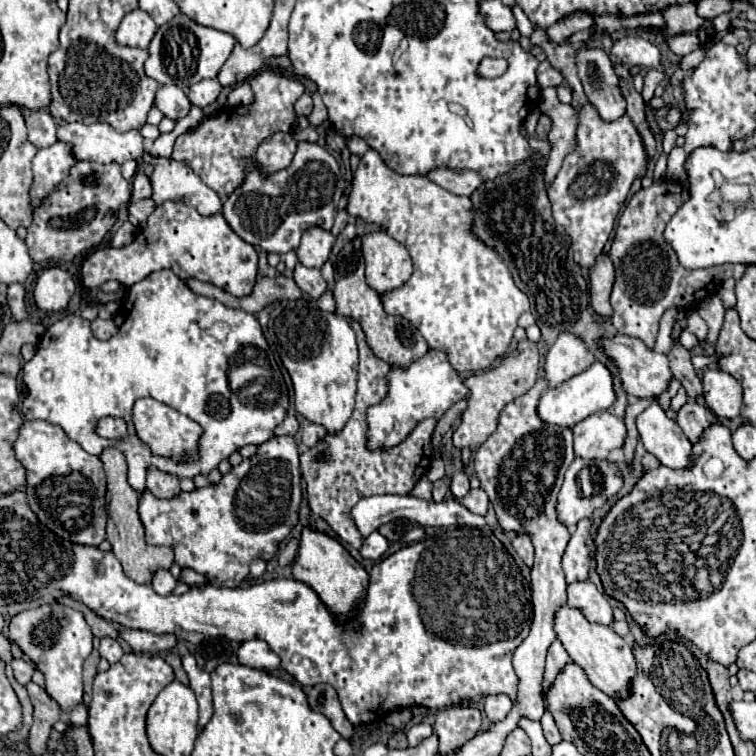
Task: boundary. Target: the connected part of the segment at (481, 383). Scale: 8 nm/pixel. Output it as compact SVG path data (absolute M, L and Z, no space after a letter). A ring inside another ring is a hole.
M525 339L525 341L519 341L517 351L511 355L505 355L497 367L467 377L465 385L469 385L471 389L469 405L461 415L461 425L453 433L453 445L457 449L469 447L475 451L477 445L481 445L481 441L485 441L497 429L497 419L503 407L533 387L537 379L537 369L539 369L539 347L537 343Z

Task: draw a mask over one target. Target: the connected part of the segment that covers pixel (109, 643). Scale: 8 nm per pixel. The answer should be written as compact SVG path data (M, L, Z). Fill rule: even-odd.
M105 637L105 639L101 639L99 655L101 655L103 659L107 659L109 663L117 663L117 661L123 657L123 649L121 649L121 645L119 645L117 639Z

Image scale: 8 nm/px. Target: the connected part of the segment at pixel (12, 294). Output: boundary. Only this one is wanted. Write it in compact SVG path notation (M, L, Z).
M11 283L9 291L7 291L7 301L13 313L15 321L21 321L27 317L27 309L25 309L25 287L23 283Z

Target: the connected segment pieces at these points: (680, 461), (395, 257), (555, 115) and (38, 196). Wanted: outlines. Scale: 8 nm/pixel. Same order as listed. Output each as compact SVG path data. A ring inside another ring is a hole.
M655 401L637 417L637 431L643 445L665 467L689 469L695 463L693 443L683 435L677 421L669 419L661 405Z
M385 231L365 233L361 237L365 255L367 283L381 295L389 289L401 287L413 273L407 249L389 237Z
M547 87L541 91L541 105L539 109L547 113L553 121L549 141L553 141L553 153L549 155L547 167L545 167L545 187L553 183L553 179L559 173L563 157L573 149L573 133L577 127L577 111L571 105L563 105L557 99L557 89Z
M57 141L47 149L39 149L33 159L33 185L29 189L31 207L41 207L51 193L55 193L69 175L71 167L77 163L73 155L73 145Z

